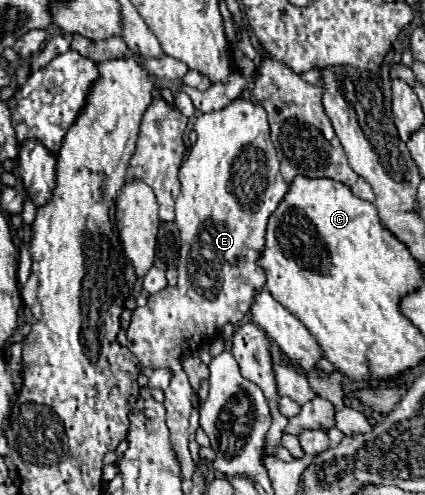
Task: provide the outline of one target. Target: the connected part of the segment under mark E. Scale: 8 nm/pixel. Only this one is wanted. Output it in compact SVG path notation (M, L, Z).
M236 97L224 109L200 115L194 125L194 131L198 133L198 139L192 145L186 163L182 163L180 167L182 193L176 199L176 225L182 237L178 285L167 286L158 292L158 295L151 295L144 307L136 307L132 311L132 321L128 329L128 349L136 355L142 367L168 367L174 373L170 387L164 391L164 407L168 413L166 423L170 429L172 447L182 465L182 479L190 479L194 473L194 463L188 451L188 417L194 393L186 373L182 371L180 357L184 351L196 349L200 343L214 339L214 329L224 327L224 323L232 323L232 319L236 319L238 325L238 321L248 315L254 291L262 289L266 283L264 269L256 265L256 259L264 249L266 223L288 191L288 183L280 175L276 149L270 141L266 111L264 107L260 107L260 103Z

